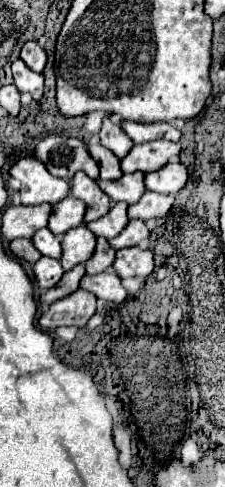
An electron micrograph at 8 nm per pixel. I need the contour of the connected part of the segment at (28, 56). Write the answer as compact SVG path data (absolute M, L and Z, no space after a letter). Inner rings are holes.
M25 42L21 48L21 60L35 72L43 72L45 62L47 62L47 54L45 50L37 44L37 42Z

